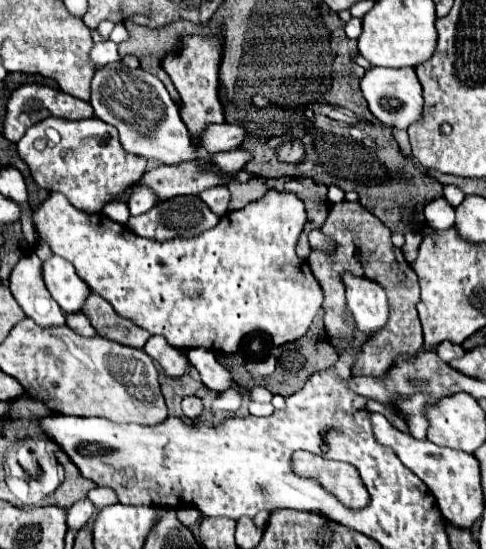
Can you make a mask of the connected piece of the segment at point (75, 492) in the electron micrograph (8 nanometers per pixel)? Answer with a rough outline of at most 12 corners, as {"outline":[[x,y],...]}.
{"outline":[[57,444],[53,454],[65,468],[65,480],[49,496],[59,508],[83,500],[95,482],[79,468]]}

